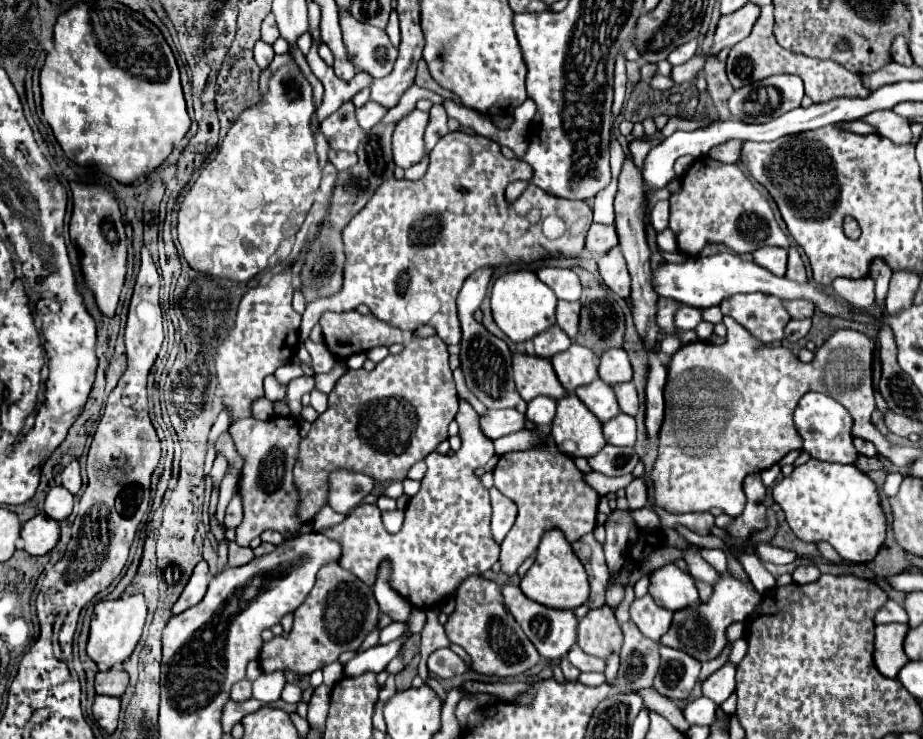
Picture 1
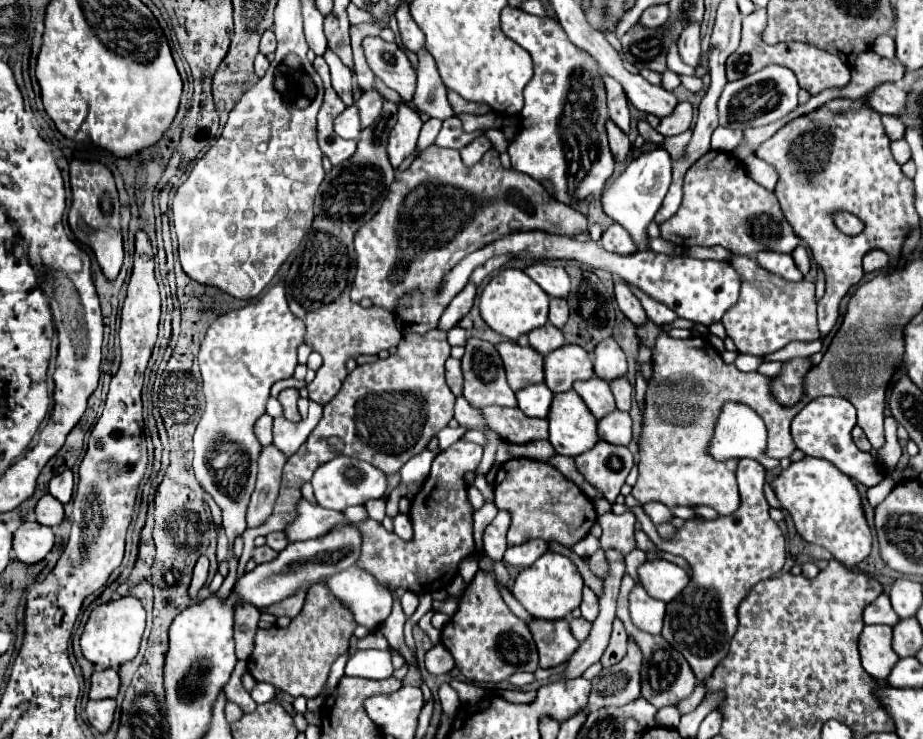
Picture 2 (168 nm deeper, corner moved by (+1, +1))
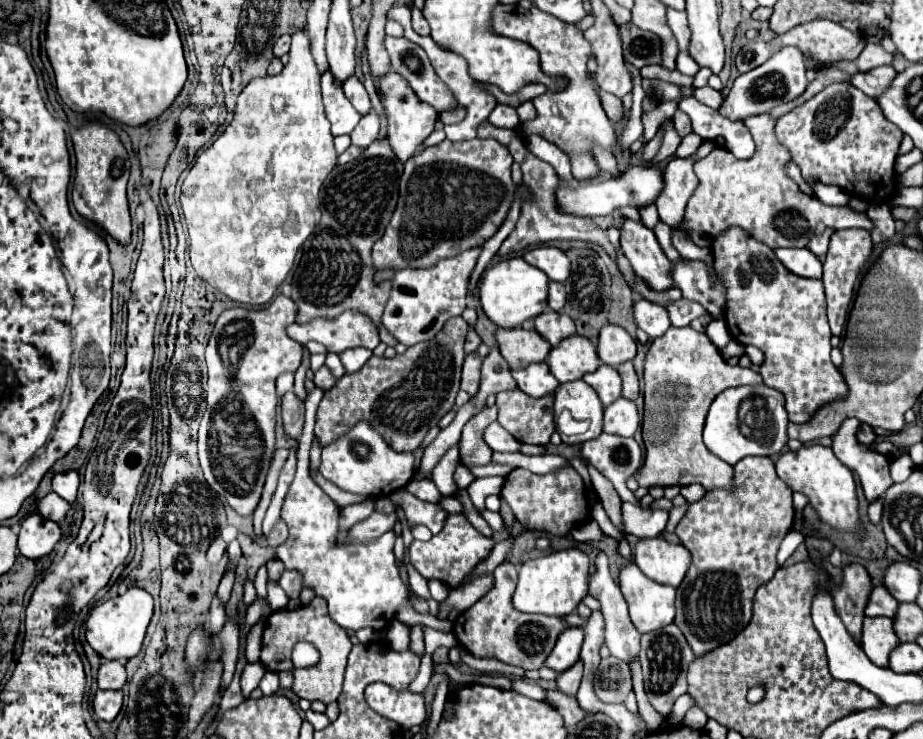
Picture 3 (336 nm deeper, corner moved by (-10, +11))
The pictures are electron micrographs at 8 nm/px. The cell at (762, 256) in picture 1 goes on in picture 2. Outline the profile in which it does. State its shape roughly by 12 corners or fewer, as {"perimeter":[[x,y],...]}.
{"perimeter":[[761,251],[757,263],[771,273],[801,281],[791,255]]}

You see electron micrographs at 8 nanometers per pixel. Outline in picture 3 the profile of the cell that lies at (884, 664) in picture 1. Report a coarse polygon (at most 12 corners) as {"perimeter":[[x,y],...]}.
{"perimeter":[[866,617],[862,651],[888,667],[900,639],[890,617]]}

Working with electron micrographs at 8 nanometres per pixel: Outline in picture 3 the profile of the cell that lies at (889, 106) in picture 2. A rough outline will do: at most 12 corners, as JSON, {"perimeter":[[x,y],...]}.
{"perimeter":[[892,65],[858,73],[850,83],[876,99],[890,89]]}

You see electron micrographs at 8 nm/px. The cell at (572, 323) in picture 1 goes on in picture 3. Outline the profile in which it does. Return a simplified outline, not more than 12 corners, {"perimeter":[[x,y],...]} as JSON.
{"perimeter":[[550,281],[552,311],[562,311],[566,303],[566,289],[562,283]]}

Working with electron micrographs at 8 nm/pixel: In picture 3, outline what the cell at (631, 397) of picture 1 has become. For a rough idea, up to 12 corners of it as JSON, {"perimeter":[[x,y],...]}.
{"perimeter":[[632,363],[620,365],[622,397],[634,401],[640,393]]}

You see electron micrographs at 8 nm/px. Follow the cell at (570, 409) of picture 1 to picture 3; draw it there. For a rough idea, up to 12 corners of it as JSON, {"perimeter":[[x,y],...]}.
{"perimeter":[[582,379],[556,389],[556,417],[590,421],[586,433],[562,435],[564,443],[584,443],[602,433],[602,403]]}

